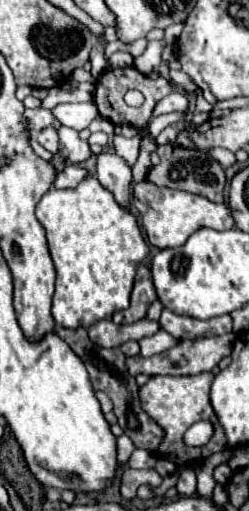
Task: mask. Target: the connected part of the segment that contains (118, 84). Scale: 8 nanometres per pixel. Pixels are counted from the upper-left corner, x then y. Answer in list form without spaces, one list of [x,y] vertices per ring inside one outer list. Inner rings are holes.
[[[117,67],[117,69],[107,69],[107,71],[97,79],[93,101],[95,101],[101,117],[109,119],[113,125],[125,125],[125,123],[127,123],[127,125],[133,125],[135,129],[143,129],[143,127],[149,123],[151,111],[153,111],[153,107],[157,105],[157,101],[163,99],[163,97],[169,95],[169,93],[171,93],[171,83],[169,83],[167,79],[163,79],[163,77],[149,79],[147,75],[143,75],[143,73],[137,71],[135,67],[127,67],[127,69],[125,69],[125,67]],[[129,89],[137,89],[137,91],[141,91],[141,93],[145,95],[145,103],[143,103],[141,107],[133,109],[133,107],[129,107],[129,105],[123,101],[123,95],[125,95]]]

